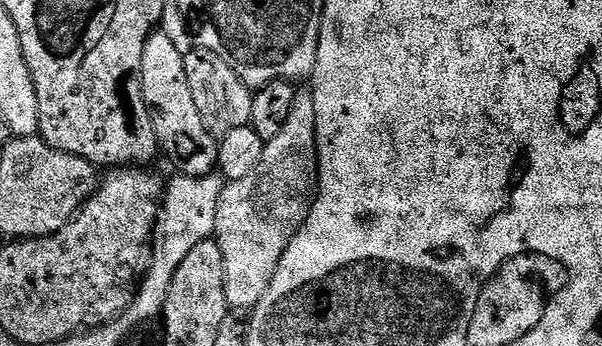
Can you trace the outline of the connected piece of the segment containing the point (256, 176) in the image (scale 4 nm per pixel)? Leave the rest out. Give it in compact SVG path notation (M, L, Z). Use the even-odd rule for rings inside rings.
M300 93L295 103L299 106L299 118L297 118L295 130L291 126L285 134L277 132L277 136L266 139L257 168L253 168L253 172L249 172L249 176L241 180L227 182L219 197L213 238L221 248L225 272L225 296L228 307L232 311L247 312L259 303L265 288L269 286L275 275L275 269L285 248L294 240L296 232L302 228L308 214L311 213L313 195L317 189L316 116L313 112L310 93Z

